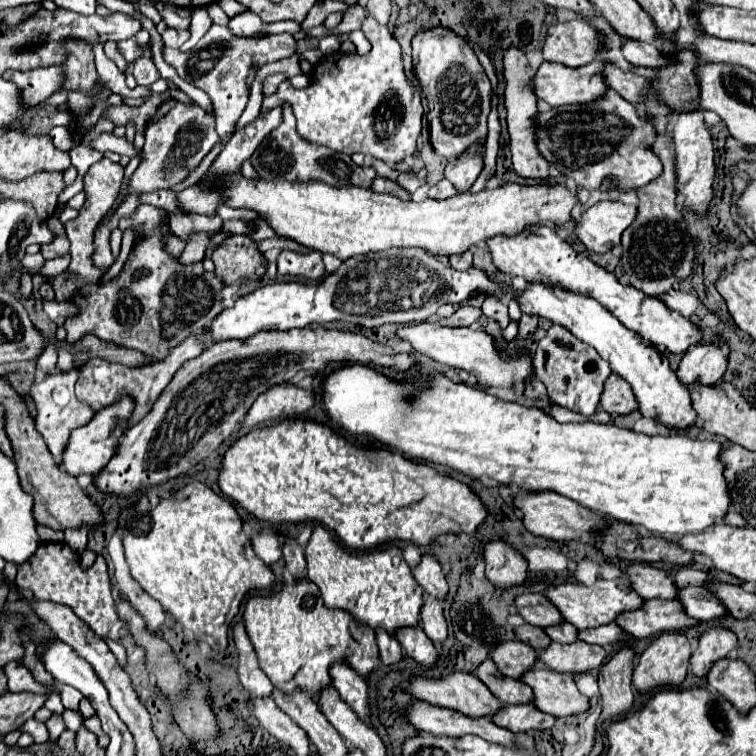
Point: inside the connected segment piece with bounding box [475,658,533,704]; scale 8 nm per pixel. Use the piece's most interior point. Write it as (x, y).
(509, 691)

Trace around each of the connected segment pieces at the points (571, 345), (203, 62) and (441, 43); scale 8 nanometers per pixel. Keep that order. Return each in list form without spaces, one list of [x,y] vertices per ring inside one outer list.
[[[551,326],[545,338],[539,340],[535,360],[533,360],[533,370],[535,376],[547,386],[547,396],[553,404],[563,406],[571,412],[579,412],[585,418],[589,418],[597,410],[603,384],[611,374],[609,362],[605,362],[585,342],[577,340],[571,332],[563,330],[563,326]]]
[[[213,24],[211,30],[197,42],[197,46],[193,46],[187,52],[165,48],[163,58],[169,62],[169,66],[173,66],[177,70],[177,74],[183,80],[191,82],[193,86],[197,86],[209,94],[209,98],[213,100],[213,106],[215,106],[215,114],[217,114],[217,132],[221,136],[219,142],[221,142],[221,146],[225,146],[233,134],[231,128],[235,128],[235,124],[237,124],[239,116],[243,114],[247,100],[249,100],[245,78],[251,70],[253,60],[259,66],[263,66],[269,62],[283,60],[295,52],[297,52],[297,44],[291,34],[277,34],[277,36],[263,36],[263,38],[237,38],[229,32],[227,26]]]
[[[431,28],[413,38],[413,66],[429,104],[427,120],[435,152],[443,158],[459,158],[473,144],[485,144],[493,90],[473,48],[447,28]]]

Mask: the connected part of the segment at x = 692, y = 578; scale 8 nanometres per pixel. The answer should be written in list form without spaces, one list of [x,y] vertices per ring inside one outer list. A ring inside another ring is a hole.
[[[685,566],[685,568],[679,568],[675,574],[673,574],[673,582],[679,586],[679,588],[687,588],[687,586],[705,586],[707,584],[707,574],[701,572],[701,570],[695,570],[691,566]]]

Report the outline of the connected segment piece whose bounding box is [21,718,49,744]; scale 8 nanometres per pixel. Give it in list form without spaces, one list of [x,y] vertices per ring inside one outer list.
[[[35,718],[27,720],[27,722],[21,726],[21,730],[23,730],[23,732],[29,732],[29,734],[35,738],[35,744],[43,744],[43,742],[47,742],[47,738],[49,738],[47,726],[45,726],[43,722],[37,722]]]

